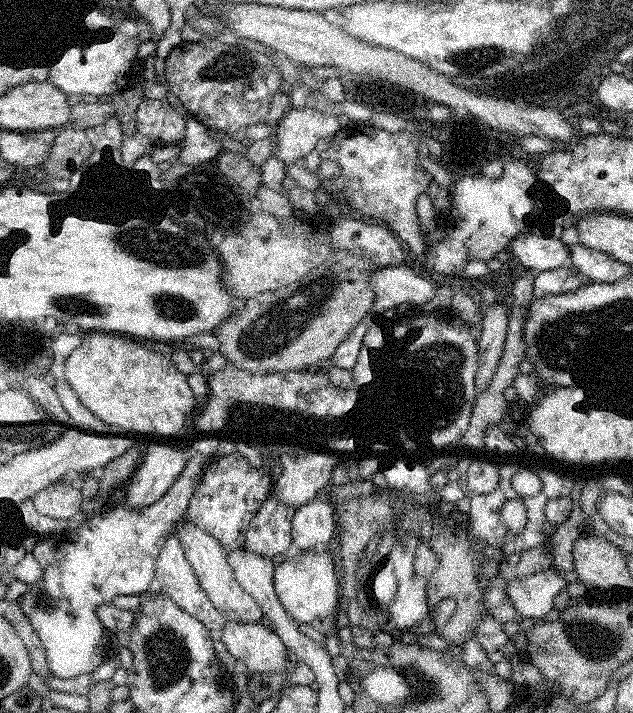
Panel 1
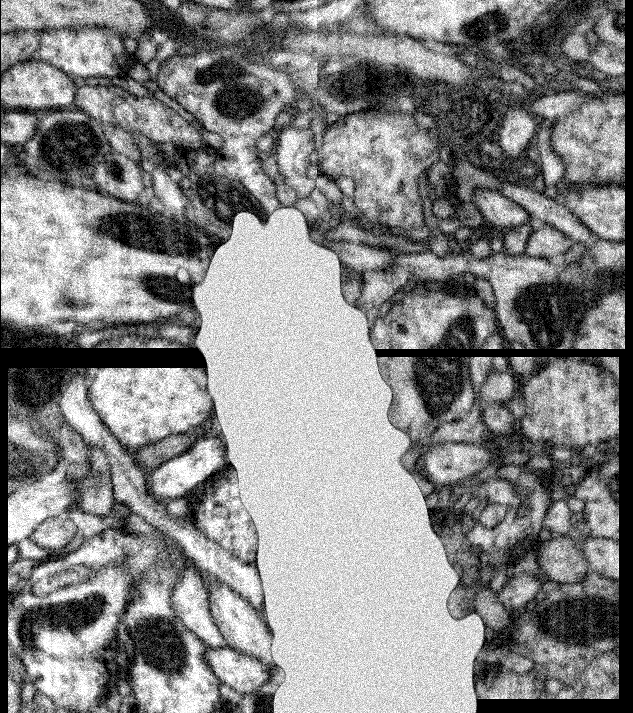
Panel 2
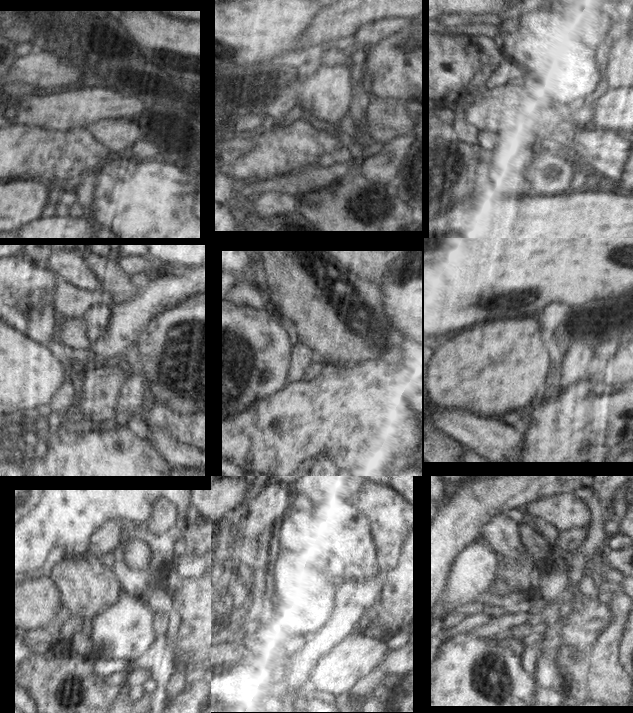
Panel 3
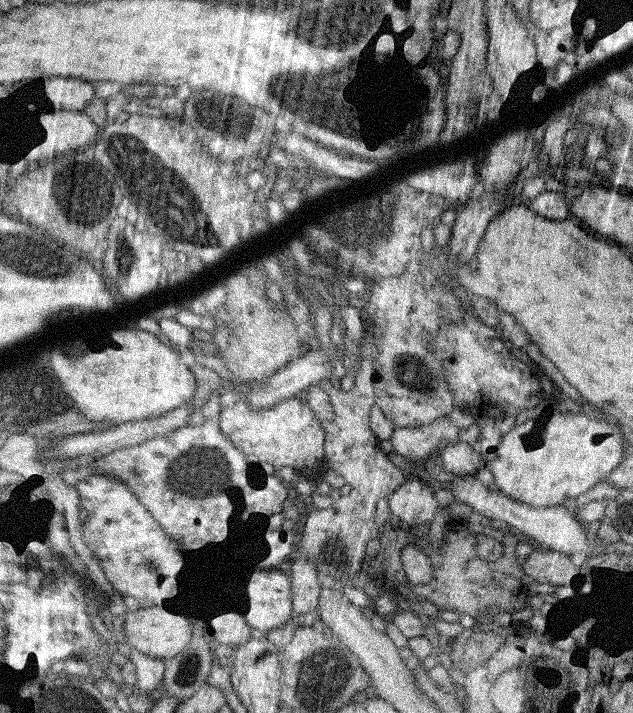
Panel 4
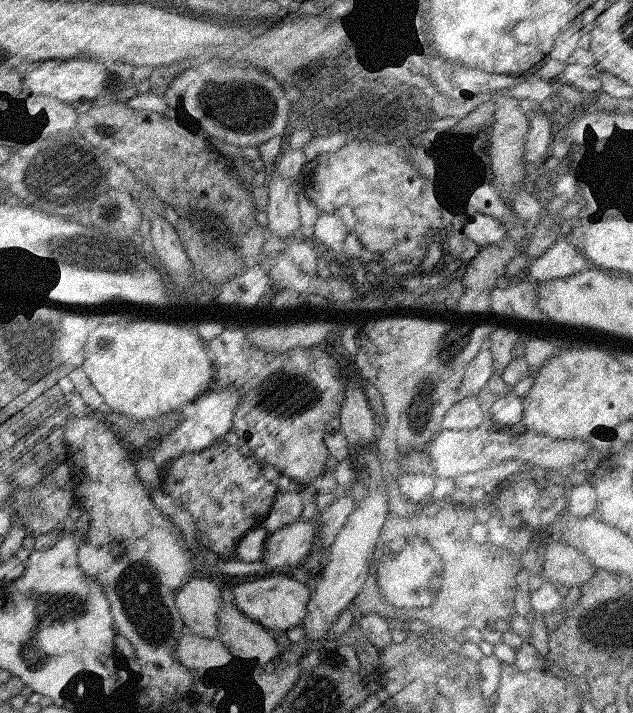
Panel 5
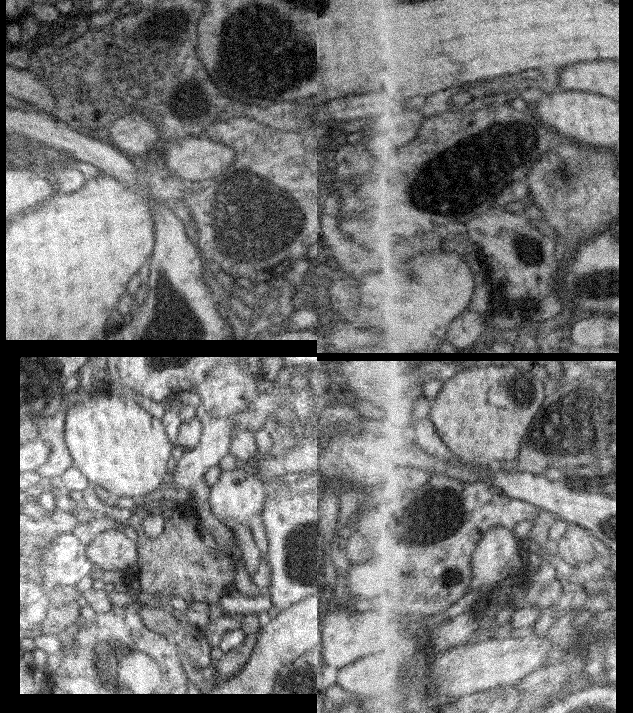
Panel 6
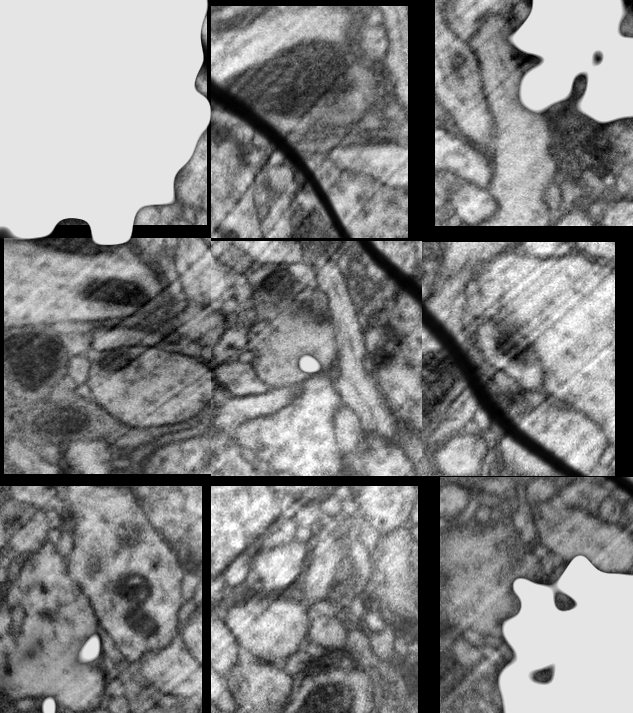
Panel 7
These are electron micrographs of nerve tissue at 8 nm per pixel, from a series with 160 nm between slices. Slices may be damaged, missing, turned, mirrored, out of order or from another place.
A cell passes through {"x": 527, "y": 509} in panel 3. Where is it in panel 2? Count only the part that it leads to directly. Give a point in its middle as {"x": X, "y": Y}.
{"x": 55, "y": 533}

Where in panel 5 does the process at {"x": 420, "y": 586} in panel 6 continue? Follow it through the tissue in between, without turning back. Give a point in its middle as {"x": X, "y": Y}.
{"x": 226, "y": 497}

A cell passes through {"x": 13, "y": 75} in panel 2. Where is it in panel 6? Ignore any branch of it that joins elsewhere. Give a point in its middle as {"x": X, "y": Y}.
{"x": 593, "y": 121}

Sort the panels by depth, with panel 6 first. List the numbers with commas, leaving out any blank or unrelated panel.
6, 4, 7, 5, 2, 1, 3

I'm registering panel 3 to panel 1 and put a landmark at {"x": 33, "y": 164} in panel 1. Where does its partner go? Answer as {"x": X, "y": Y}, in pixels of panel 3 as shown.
{"x": 606, "y": 168}

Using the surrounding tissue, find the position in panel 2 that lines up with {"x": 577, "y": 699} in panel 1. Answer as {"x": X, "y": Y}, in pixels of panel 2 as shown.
{"x": 549, "y": 689}

